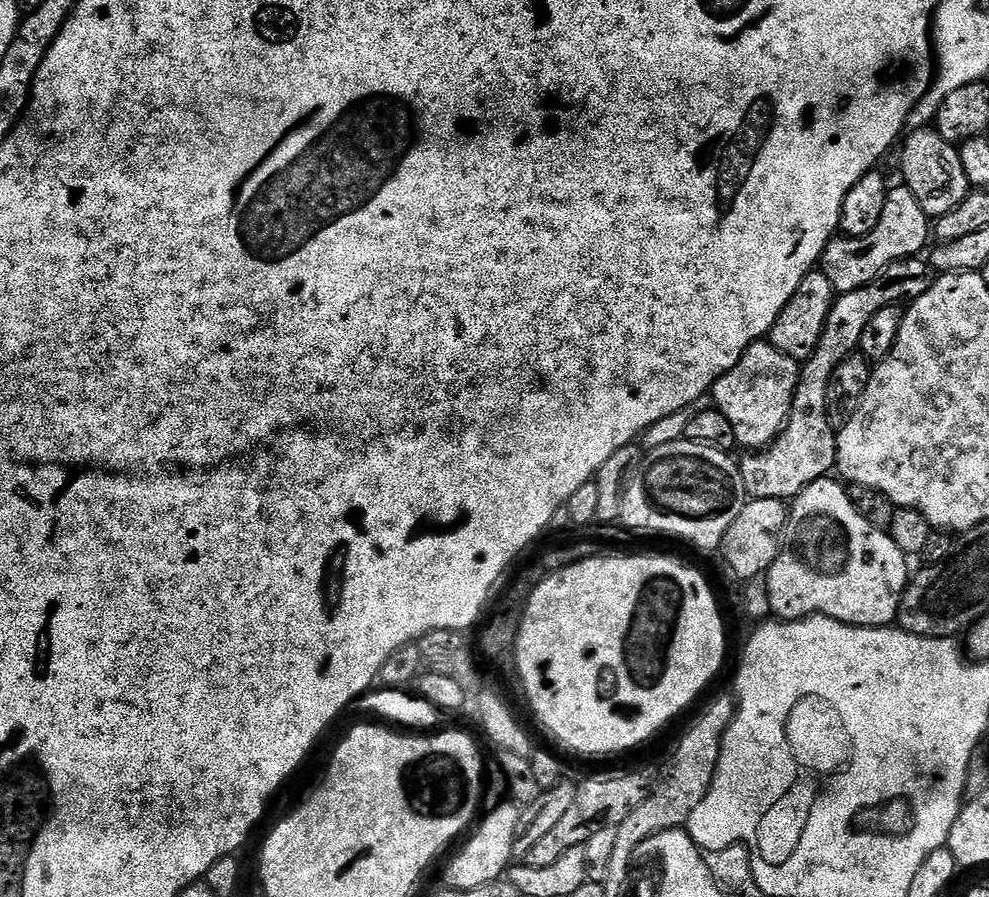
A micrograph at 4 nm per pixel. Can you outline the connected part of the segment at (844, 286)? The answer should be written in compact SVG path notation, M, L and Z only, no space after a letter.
M893 187L886 198L886 210L882 210L878 226L874 226L874 230L865 236L833 236L824 248L822 270L836 287L837 293L858 290L878 280L886 266L899 260L919 257L923 253L920 251L929 247L928 236L930 240L930 217L922 210L922 206L918 206L918 198L914 198L914 194L906 187Z

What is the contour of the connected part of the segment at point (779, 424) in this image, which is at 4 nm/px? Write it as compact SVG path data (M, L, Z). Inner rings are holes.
M767 339L756 340L738 358L738 362L713 386L710 400L714 407L734 426L734 438L744 450L767 448L778 438L792 413L794 394L798 386L801 365L794 358L782 354Z

